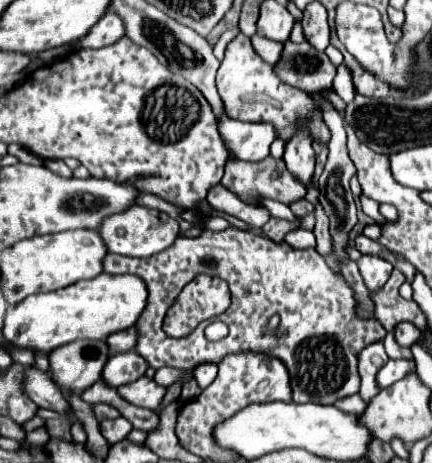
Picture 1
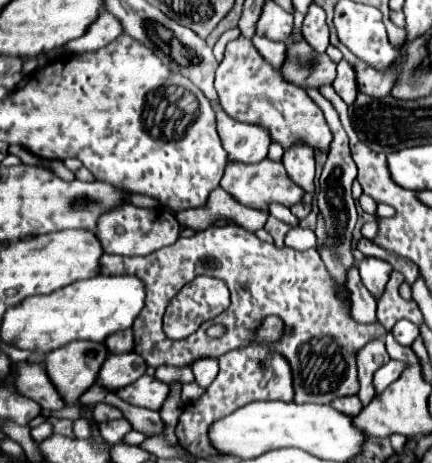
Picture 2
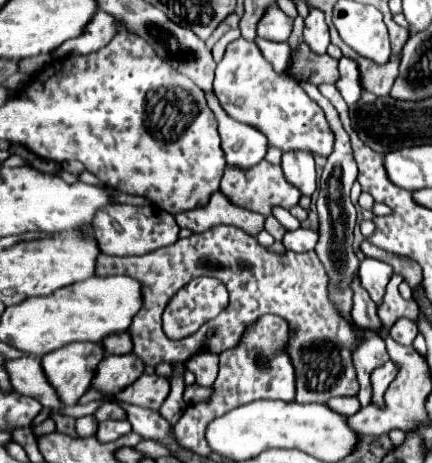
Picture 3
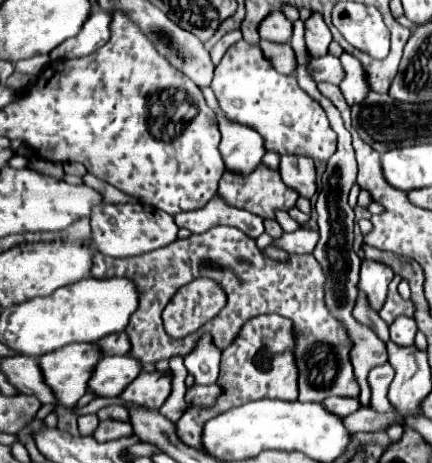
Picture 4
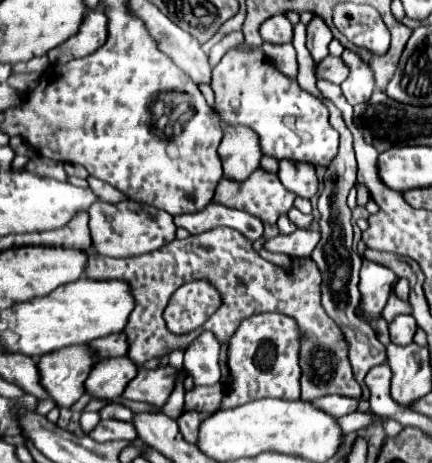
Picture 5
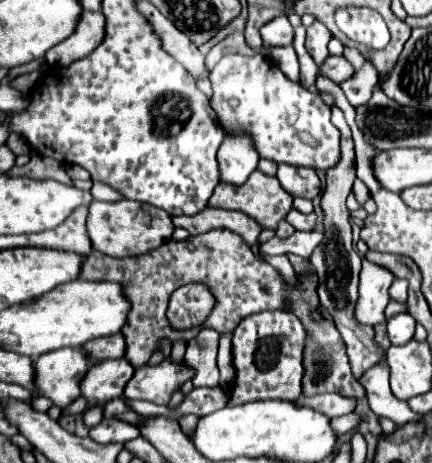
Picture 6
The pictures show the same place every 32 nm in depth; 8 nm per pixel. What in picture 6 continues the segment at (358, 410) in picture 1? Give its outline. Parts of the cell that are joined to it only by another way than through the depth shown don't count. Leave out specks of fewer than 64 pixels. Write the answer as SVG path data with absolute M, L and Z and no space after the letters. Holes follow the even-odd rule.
M320 394L320 396L312 396L312 398L302 396L298 400L298 404L310 406L310 408L314 408L314 410L318 410L318 412L330 416L330 418L350 414L356 408L354 398L344 398L344 396L338 396L338 394Z

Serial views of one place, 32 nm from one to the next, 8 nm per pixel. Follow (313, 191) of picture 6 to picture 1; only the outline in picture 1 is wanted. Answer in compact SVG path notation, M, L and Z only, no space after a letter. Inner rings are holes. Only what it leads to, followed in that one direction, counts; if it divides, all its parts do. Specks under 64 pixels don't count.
M302 128L288 140L284 162L288 170L304 184L310 184L314 176L314 148L312 148L312 136L308 136L308 128Z

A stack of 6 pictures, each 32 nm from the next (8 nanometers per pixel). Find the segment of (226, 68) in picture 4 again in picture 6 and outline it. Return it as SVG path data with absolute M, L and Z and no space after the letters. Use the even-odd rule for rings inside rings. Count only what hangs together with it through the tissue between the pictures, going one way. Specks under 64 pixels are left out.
M228 54L224 56L210 72L212 82L212 108L216 110L220 124L232 132L246 130L252 134L256 150L262 158L274 160L276 164L292 164L292 166L306 166L314 170L328 170L336 166L340 160L340 132L330 122L330 108L322 102L318 94L308 92L298 82L288 80L272 60L266 60L262 54L242 56L242 54Z

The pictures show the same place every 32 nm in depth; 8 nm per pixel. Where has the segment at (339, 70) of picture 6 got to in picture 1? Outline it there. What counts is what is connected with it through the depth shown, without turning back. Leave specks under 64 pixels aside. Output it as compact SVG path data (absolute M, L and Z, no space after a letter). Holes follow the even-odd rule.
M286 40L282 56L278 64L274 64L274 72L284 80L284 84L300 88L308 96L324 96L322 92L332 88L336 66L324 52L318 52L308 42L294 44Z

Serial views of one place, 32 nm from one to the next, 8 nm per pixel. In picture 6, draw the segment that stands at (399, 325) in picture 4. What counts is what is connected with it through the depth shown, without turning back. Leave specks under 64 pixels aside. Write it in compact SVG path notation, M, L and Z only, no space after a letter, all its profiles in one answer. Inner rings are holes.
M396 314L388 320L388 338L392 344L406 344L412 340L416 320L410 314Z

